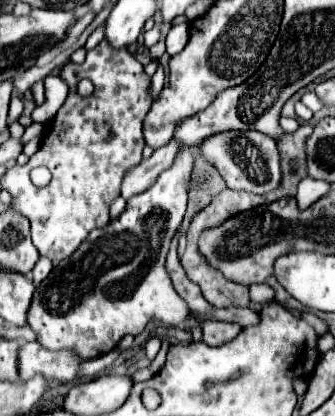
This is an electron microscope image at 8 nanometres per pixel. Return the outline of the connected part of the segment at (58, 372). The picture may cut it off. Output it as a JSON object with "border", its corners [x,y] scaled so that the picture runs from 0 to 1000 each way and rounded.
{"border":[[[81,822],[57,846],[57,909],[87,913],[104,899],[164,904],[176,913],[224,918],[236,913],[242,861],[212,841],[140,841],[116,822]]]}

